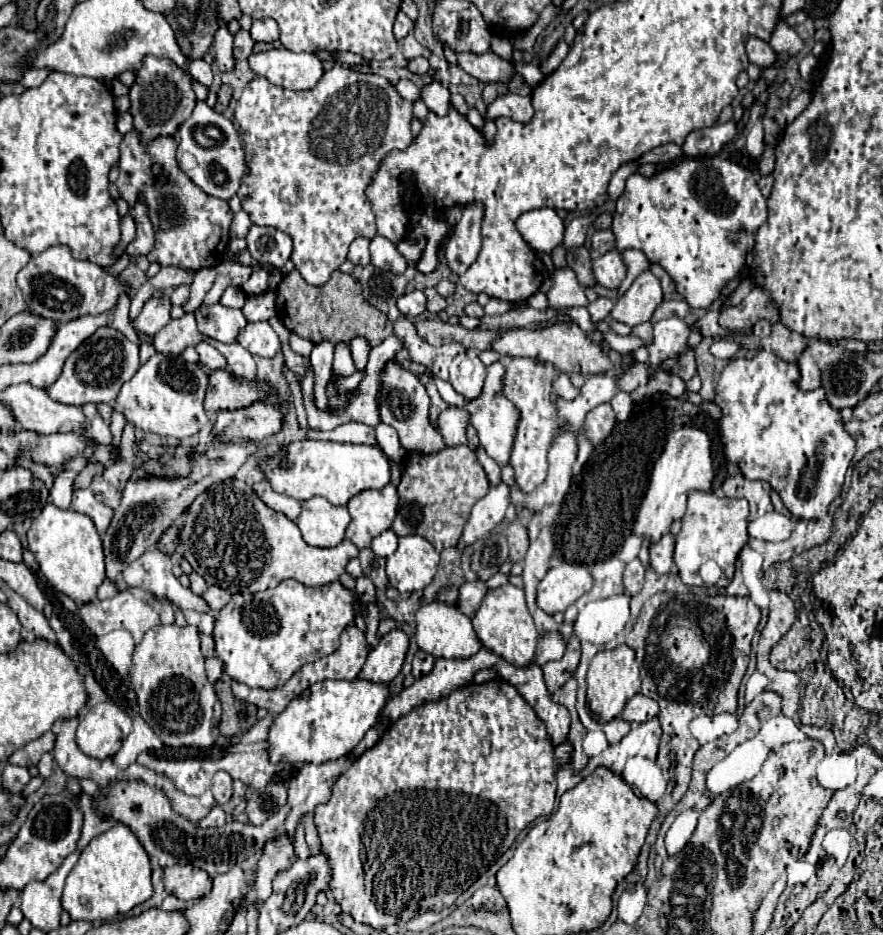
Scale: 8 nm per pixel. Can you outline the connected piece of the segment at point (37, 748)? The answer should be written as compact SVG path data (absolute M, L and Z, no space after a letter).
M48 731L44 733L42 737L26 743L22 749L18 749L16 753L12 753L8 757L8 763L10 765L20 765L20 767L30 767L30 765L36 765L38 759L42 757L42 753L46 751L52 751L54 747L54 733Z

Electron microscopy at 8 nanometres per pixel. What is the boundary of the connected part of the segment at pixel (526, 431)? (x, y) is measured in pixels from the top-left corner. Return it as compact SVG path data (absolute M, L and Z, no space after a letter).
M514 357L506 365L502 395L510 399L520 411L520 421L518 421L516 435L514 435L510 465L516 473L516 483L524 493L534 491L546 479L548 449L554 443L554 437L560 431L560 427L566 425L566 421L558 415L558 407L556 407L554 381L558 379L558 375L560 371L554 365L546 365L530 357Z

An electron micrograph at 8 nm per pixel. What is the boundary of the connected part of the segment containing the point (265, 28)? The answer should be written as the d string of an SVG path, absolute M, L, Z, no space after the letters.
M260 19L252 23L250 35L254 41L264 41L264 43L274 43L278 39L278 25L274 19Z

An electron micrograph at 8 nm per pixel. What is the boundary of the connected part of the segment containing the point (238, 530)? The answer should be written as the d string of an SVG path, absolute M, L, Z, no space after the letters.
M238 479L212 485L200 493L186 511L186 521L180 531L184 559L198 575L206 577L208 585L218 585L232 595L244 589L246 593L264 591L276 587L282 579L296 579L308 587L322 587L336 581L344 573L346 563L358 557L358 547L350 541L332 549L308 545L296 523L266 507L252 487Z

